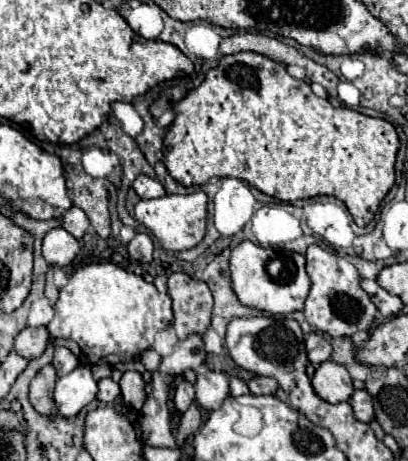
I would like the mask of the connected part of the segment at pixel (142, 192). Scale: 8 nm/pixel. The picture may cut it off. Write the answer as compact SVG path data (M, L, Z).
M139 175L135 181L133 181L133 189L137 191L137 195L141 199L157 199L157 197L163 197L165 195L165 189L163 185L157 181L157 179L151 179L147 175Z

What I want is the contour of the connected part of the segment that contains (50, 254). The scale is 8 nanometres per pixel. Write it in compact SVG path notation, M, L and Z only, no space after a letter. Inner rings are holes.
M63 227L51 229L43 239L43 257L49 267L67 267L79 253L79 241Z

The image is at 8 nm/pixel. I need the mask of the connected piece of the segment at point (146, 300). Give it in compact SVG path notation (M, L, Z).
M95 263L79 267L69 283L59 289L55 317L47 329L51 339L73 339L91 363L115 365L137 359L141 351L153 347L155 333L169 327L171 319L173 311L167 293L159 293L153 283L127 273L113 263Z

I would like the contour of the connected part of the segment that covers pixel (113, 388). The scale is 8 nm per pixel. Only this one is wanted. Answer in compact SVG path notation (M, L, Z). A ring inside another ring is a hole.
M111 377L101 379L97 385L99 385L99 391L97 391L97 399L99 401L113 401L121 393L119 385Z

